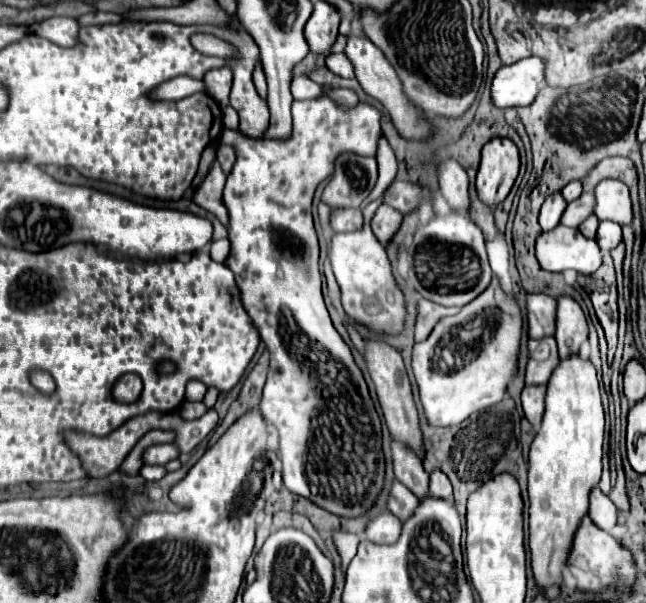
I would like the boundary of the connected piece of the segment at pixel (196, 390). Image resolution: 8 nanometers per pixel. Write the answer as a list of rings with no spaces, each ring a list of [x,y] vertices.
[[[189,380],[189,384],[187,384],[187,400],[203,400],[203,396],[205,396],[205,392],[207,392],[207,386],[203,384],[203,382],[199,382],[199,380]]]

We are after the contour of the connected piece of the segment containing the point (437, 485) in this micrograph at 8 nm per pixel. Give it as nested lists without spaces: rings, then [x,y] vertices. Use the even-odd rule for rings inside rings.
[[[435,470],[431,474],[431,496],[443,498],[443,500],[451,500],[453,498],[453,488],[449,484],[449,478],[441,470]]]

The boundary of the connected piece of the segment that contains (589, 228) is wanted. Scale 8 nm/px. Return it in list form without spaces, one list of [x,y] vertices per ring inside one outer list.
[[[589,216],[589,220],[585,220],[585,222],[579,226],[579,230],[581,230],[581,234],[585,234],[587,238],[595,238],[597,226],[599,226],[597,216]]]

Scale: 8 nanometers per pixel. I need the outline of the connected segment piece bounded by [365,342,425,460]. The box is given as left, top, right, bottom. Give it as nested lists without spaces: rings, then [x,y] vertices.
[[[365,342],[365,362],[367,362],[369,374],[373,378],[377,398],[379,398],[379,404],[381,404],[381,410],[383,410],[383,416],[385,416],[385,422],[389,426],[393,440],[405,444],[407,448],[411,448],[417,454],[419,460],[423,460],[425,448],[423,448],[423,432],[419,428],[419,412],[417,412],[415,400],[413,400],[411,382],[407,378],[401,354],[383,342]]]

